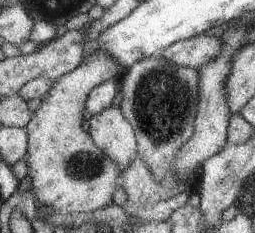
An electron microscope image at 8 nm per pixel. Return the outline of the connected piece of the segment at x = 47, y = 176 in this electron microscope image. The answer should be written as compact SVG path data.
M93 45L91 48L94 50L89 57L82 59L73 71L59 76L52 83L49 93L41 99L41 105L24 127L28 132L28 153L24 160L34 201L67 215L95 211L111 203L111 195L119 187L121 177L118 167L105 157L81 126L86 117L84 105L94 87L119 79L124 73L122 65L111 54Z

